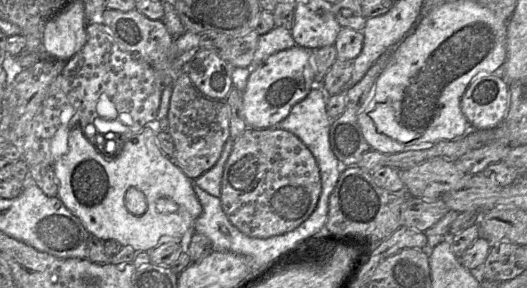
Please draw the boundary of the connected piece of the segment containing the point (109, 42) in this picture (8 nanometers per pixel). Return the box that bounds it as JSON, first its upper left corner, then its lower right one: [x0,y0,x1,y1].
[16,22,165,166]

